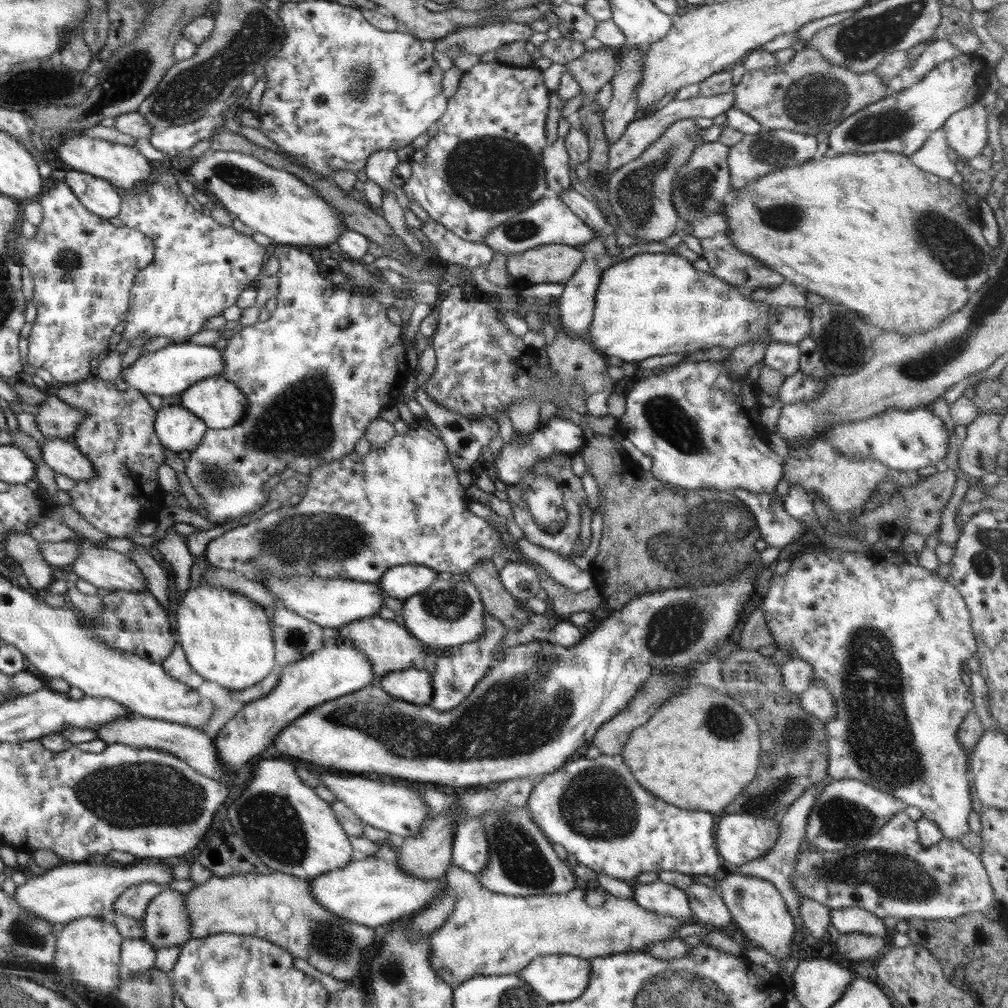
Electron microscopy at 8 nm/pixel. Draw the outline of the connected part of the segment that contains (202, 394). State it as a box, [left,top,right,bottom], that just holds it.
[180,375,247,429]

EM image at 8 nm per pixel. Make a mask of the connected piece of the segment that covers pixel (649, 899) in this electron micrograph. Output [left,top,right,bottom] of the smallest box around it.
[632,879,694,921]

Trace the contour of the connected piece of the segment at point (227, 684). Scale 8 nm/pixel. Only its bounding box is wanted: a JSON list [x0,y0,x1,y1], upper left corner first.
[175,580,275,690]

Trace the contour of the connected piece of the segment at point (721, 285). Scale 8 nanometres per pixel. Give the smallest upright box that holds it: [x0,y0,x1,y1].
[586,253,774,363]

